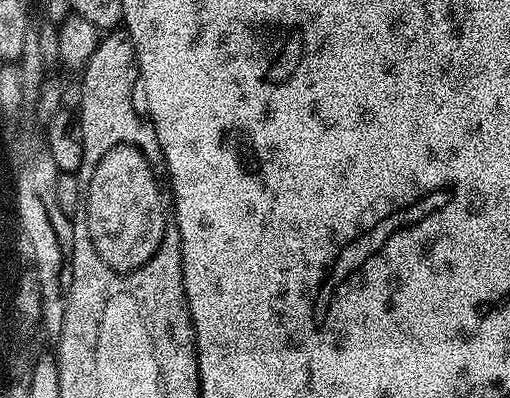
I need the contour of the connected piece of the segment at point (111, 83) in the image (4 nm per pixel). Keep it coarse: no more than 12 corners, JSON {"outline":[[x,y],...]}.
{"outline":[[111,30],[81,73],[77,111],[90,178],[111,147],[158,149],[135,109],[131,37]]}

